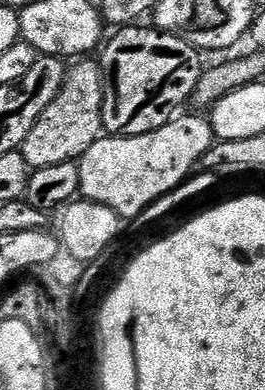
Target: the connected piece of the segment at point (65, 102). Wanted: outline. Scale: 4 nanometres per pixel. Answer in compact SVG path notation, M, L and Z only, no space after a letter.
M84 58L66 72L63 87L57 97L37 117L29 137L25 137L21 156L28 168L61 165L80 159L96 139L100 138L103 125L103 73L94 58Z

